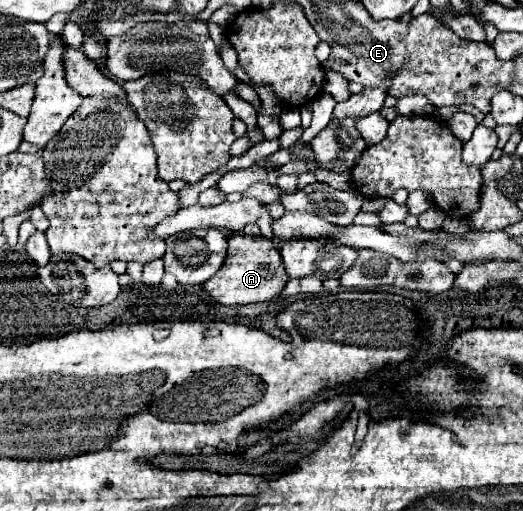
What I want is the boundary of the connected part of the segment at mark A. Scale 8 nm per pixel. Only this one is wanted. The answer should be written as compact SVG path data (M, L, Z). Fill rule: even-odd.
M234 232L228 240L227 258L221 266L221 270L211 276L203 284L205 292L223 306L237 306L237 304L257 304L257 302L267 302L283 290L287 282L287 274L283 268L283 262L279 260L279 250L271 239L259 239L260 237L251 236L244 233ZM258 240L267 240L267 246L252 248Z

